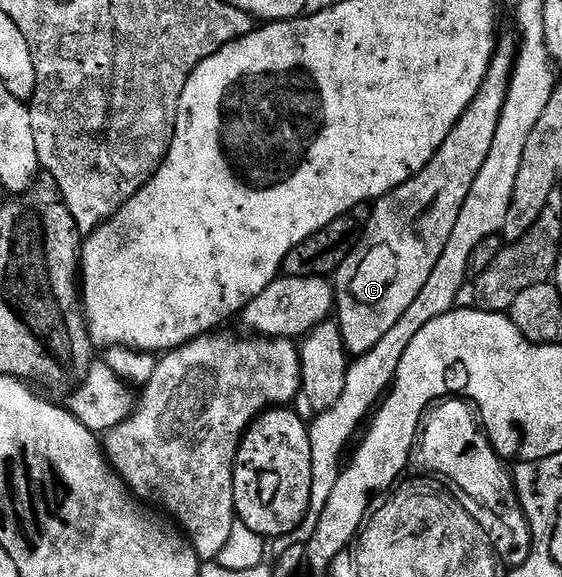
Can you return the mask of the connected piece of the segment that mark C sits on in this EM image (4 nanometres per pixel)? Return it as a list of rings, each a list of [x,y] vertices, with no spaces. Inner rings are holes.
[[[502,39],[493,54],[493,61],[483,78],[483,86],[479,86],[479,94],[467,106],[461,115],[461,121],[447,134],[443,146],[433,155],[433,160],[417,176],[413,176],[406,184],[401,184],[394,192],[388,192],[372,205],[373,217],[365,227],[365,235],[352,254],[343,261],[335,276],[335,288],[338,292],[337,308],[341,333],[345,336],[346,345],[354,357],[365,356],[375,345],[407,314],[411,302],[419,298],[423,286],[427,286],[427,278],[435,270],[451,234],[455,230],[455,222],[459,222],[459,214],[467,202],[467,194],[471,194],[471,186],[475,186],[475,178],[479,178],[479,170],[483,170],[483,162],[491,154],[491,146],[501,132],[501,115],[507,102],[509,85],[513,78],[513,64],[517,60],[518,45]]]

